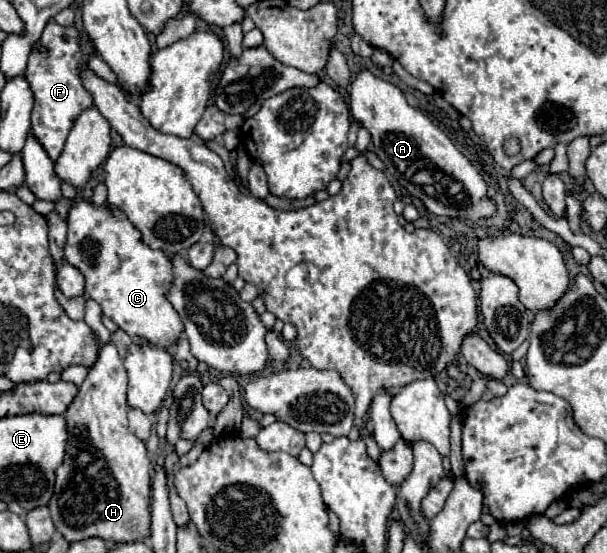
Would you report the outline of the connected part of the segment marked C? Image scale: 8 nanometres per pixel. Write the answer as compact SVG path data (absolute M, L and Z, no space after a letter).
M77 199L67 217L67 243L65 243L65 261L77 267L85 277L85 293L97 301L103 309L103 315L113 319L125 333L147 339L153 345L171 347L179 333L183 331L183 323L171 303L165 299L165 291L173 279L171 261L163 251L155 251L143 243L139 231L129 223L129 219L115 207L101 205L95 207L87 199Z

